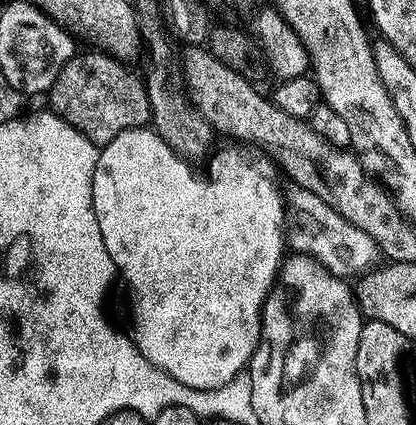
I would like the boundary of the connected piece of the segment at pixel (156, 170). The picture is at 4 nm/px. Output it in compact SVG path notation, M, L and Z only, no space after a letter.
M152 128L125 130L106 145L100 146L93 176L95 219L99 219L103 243L107 243L107 255L111 255L120 280L125 280L125 285L129 288L129 321L133 324L133 344L155 368L162 369L164 373L171 375L171 379L192 389L219 389L246 372L253 353L262 344L261 310L265 308L265 300L279 280L283 258L286 256L285 245L287 249L285 205L281 202L281 193L277 190L276 183L241 149L221 149L215 153L208 158L209 174L204 177L203 174L196 173L188 165L190 162L172 149Z

